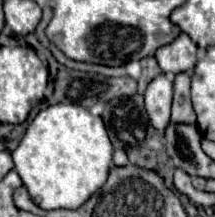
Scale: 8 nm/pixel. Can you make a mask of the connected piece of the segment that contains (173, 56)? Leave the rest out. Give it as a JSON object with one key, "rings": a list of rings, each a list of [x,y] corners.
{"rings":[[[181,33],[173,43],[157,49],[155,57],[163,73],[185,73],[197,63],[197,45],[187,33]]]}

